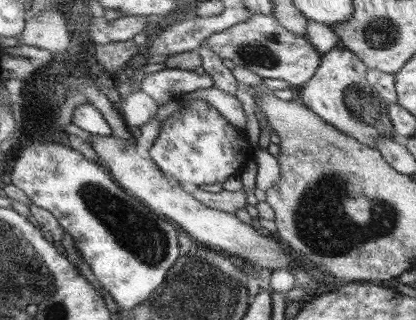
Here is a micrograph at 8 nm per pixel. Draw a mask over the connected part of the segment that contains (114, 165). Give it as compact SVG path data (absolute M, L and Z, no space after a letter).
M93 135L93 142L91 142L90 146L99 156L101 165L109 168L113 180L121 188L124 188L129 196L141 200L161 219L172 220L179 228L183 228L183 232L186 232L191 238L205 244L207 249L220 253L229 252L229 254L235 254L239 258L244 258L248 263L268 269L271 272L281 269L293 271L299 267L307 272L295 257L286 254L285 250L281 248L281 244L270 238L269 235L259 234L253 225L242 222L234 214L203 206L201 202L198 202L177 183L169 179L166 174L155 170L151 160L141 158L134 144L125 144L121 138L115 136Z

